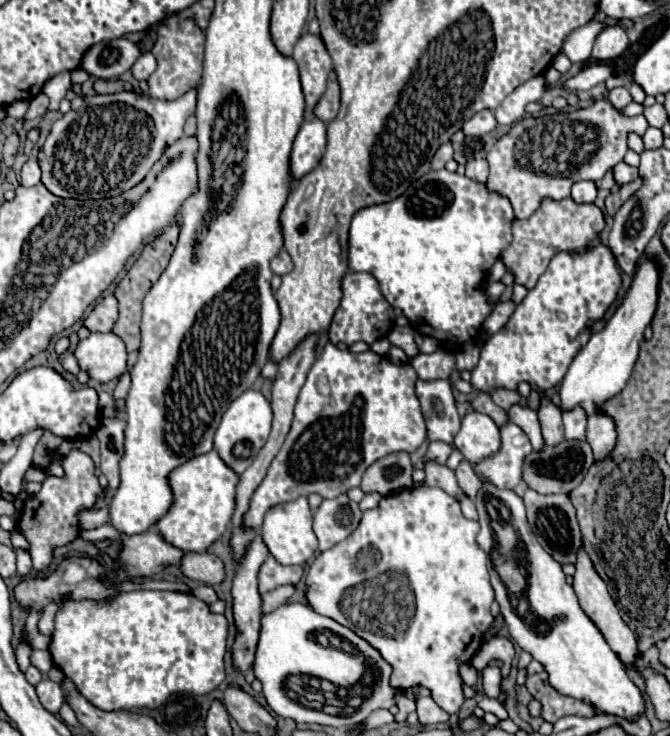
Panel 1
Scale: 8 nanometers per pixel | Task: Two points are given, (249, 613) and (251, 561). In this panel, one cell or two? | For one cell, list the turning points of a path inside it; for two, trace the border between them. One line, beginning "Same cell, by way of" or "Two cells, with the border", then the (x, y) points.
Same cell, by way of (252, 587)

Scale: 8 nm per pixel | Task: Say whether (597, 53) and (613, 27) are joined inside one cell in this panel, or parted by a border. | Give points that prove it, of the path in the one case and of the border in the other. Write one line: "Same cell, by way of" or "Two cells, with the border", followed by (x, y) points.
Same cell, by way of (604, 41)

